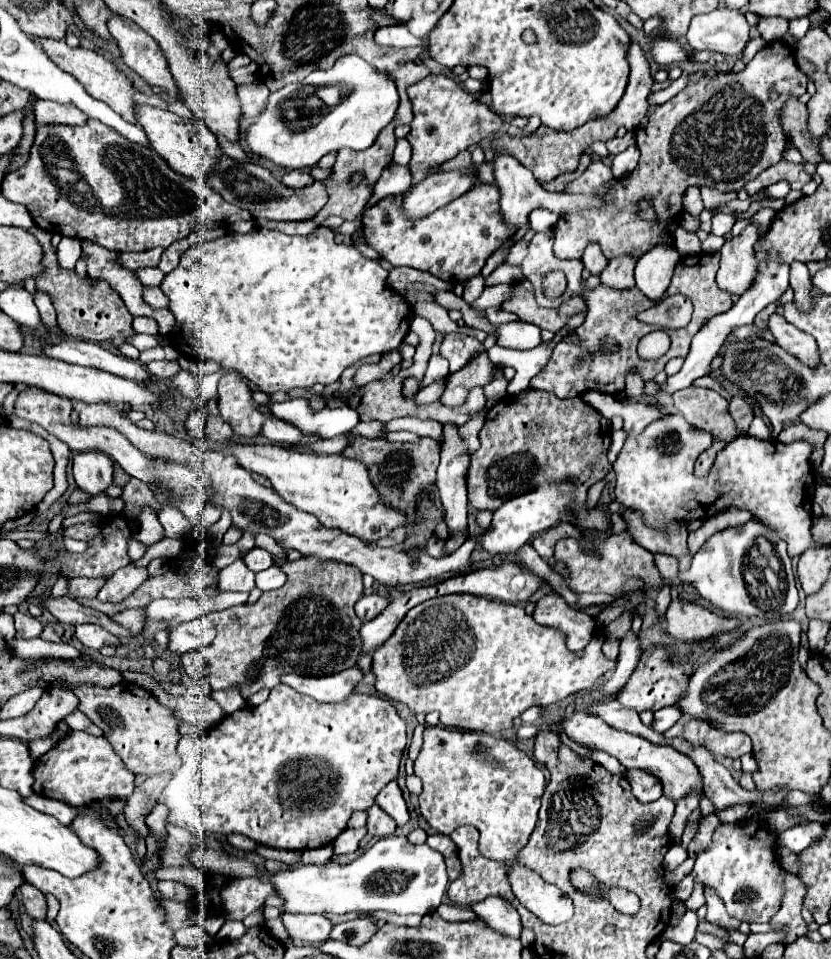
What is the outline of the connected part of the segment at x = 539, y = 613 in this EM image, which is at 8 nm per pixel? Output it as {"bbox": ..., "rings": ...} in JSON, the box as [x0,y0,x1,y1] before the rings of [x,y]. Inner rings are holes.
{"bbox":[533,592,601,652],"rings":[[[555,592],[541,596],[535,606],[533,618],[543,626],[551,626],[567,634],[567,648],[571,652],[581,652],[601,630],[595,618],[577,612]]]}

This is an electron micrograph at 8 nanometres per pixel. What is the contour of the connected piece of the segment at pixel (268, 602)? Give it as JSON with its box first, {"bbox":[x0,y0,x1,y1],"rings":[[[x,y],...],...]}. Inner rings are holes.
{"bbox":[181,558,363,698],"rings":[[[301,558],[297,562],[285,564],[287,584],[279,590],[263,592],[255,604],[237,604],[229,610],[211,614],[211,620],[217,624],[215,640],[189,654],[181,656],[183,670],[193,678],[207,678],[213,690],[239,688],[243,698],[249,698],[261,688],[273,688],[279,684],[283,674],[305,674],[305,676],[325,676],[335,674],[357,664],[361,654],[361,620],[357,618],[353,606],[363,596],[363,574],[357,566],[319,560],[319,558]]]}

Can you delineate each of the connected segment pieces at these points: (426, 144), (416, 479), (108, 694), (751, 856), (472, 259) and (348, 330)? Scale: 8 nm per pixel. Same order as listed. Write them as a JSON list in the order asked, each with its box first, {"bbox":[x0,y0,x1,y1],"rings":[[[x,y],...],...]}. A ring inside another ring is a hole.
[{"bbox":[407,74,503,186],"rings":[[[429,74],[421,82],[409,86],[407,94],[411,98],[415,114],[409,132],[413,144],[413,156],[409,162],[413,174],[413,186],[423,178],[427,178],[429,170],[455,158],[469,146],[479,144],[483,138],[491,138],[503,126],[503,118],[499,114],[495,114],[487,104],[479,102],[473,94],[465,92],[455,80],[443,74]],[[415,130],[421,132],[417,132],[415,136]]]},{"bbox":[343,434,441,514],"rings":[[[351,434],[347,436],[351,440],[351,446],[343,452],[343,456],[361,460],[363,464],[369,466],[371,480],[381,492],[383,500],[389,506],[403,510],[405,514],[409,510],[415,510],[419,494],[425,492],[427,486],[435,482],[441,444],[435,442],[433,438],[419,438],[417,442],[411,442],[411,444],[397,444],[397,442],[391,444],[385,438],[381,440],[381,438],[363,438],[363,436],[351,436]]]},{"bbox":[73,682,181,776],"rings":[[[121,682],[111,688],[81,684],[73,688],[73,692],[79,698],[79,710],[87,714],[99,728],[103,728],[105,738],[113,744],[115,752],[133,774],[153,776],[177,768],[177,744],[181,738],[177,732],[179,722],[173,712],[159,704],[149,690],[133,682]]]},{"bbox":[675,820,785,922],"rings":[[[757,820],[717,826],[711,846],[697,854],[691,876],[685,876],[675,886],[675,896],[689,898],[691,884],[699,880],[703,886],[719,892],[729,916],[741,922],[769,922],[781,908],[781,898],[785,894],[785,878],[775,856],[775,840],[777,836],[773,834],[765,836],[763,824]],[[753,834],[761,834],[763,838],[757,840]]]},{"bbox":[365,184,517,282],"rings":[[[487,184],[487,186],[475,186],[471,192],[463,194],[461,198],[449,202],[447,206],[439,208],[437,212],[419,218],[419,220],[409,220],[403,214],[401,208],[401,200],[403,196],[387,196],[381,198],[377,204],[369,206],[365,210],[365,238],[367,244],[375,250],[379,250],[383,254],[383,258],[387,262],[391,262],[393,266],[411,266],[411,268],[419,268],[425,272],[431,272],[433,276],[445,280],[445,282],[463,282],[467,278],[473,278],[475,274],[481,272],[481,268],[485,266],[487,258],[507,240],[511,238],[517,230],[513,230],[513,226],[505,226],[501,222],[501,206],[499,206],[499,190],[495,184]]]},{"bbox":[161,228,415,394],"rings":[[[255,228],[247,234],[225,234],[221,238],[215,238],[211,242],[201,242],[191,246],[189,250],[183,252],[179,266],[169,272],[161,284],[161,290],[169,298],[169,310],[175,316],[175,326],[169,332],[167,340],[169,344],[183,356],[193,356],[193,358],[205,358],[205,360],[215,360],[223,368],[233,368],[247,376],[261,392],[273,394],[273,392],[287,392],[291,388],[311,388],[315,384],[333,384],[341,378],[341,372],[349,368],[351,364],[359,362],[365,356],[371,354],[385,354],[393,348],[397,348],[405,334],[409,332],[409,322],[413,320],[415,312],[413,306],[395,290],[387,286],[387,270],[375,262],[363,256],[353,244],[337,244],[335,234],[329,228],[317,228],[309,236],[289,236],[281,234],[277,230],[269,228]]]}]

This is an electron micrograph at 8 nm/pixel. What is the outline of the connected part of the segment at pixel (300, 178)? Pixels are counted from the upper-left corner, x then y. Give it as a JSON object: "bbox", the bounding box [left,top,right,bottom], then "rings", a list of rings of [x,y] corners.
{"bbox":[283,170,315,188],"rings":[[[293,170],[293,172],[287,172],[287,174],[283,176],[283,182],[285,182],[285,186],[289,186],[289,188],[303,188],[303,186],[313,184],[315,178],[313,178],[309,172]]]}

